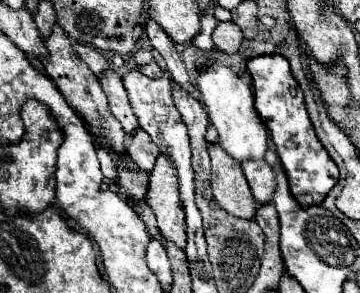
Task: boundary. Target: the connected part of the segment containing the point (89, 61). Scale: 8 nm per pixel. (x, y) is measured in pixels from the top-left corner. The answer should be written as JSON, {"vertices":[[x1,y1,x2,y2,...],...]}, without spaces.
{"vertices":[[74,43,72,47,74,47,76,55,78,55,80,59,84,59,86,65,88,65,94,73,100,73,100,69,104,69,104,65,108,65,108,61,100,55,100,51,96,51,96,49,88,47,88,45,80,45,80,43]]}

